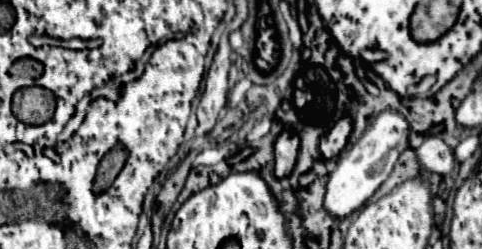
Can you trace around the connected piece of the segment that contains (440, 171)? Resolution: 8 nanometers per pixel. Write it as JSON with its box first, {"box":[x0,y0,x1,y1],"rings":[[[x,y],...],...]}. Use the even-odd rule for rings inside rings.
{"box":[417,135,455,177],"rings":[[[429,135],[423,139],[421,147],[417,147],[417,163],[419,171],[427,173],[437,173],[441,177],[447,177],[453,171],[455,157],[447,143],[435,135]]]}

